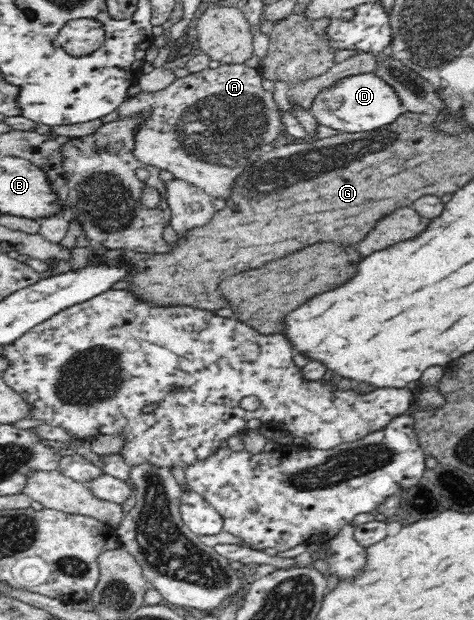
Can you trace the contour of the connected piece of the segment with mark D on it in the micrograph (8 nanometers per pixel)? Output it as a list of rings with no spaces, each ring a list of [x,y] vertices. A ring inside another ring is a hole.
[[[371,72],[342,78],[324,88],[316,96],[311,114],[319,125],[356,133],[374,131],[395,122],[402,114],[401,109],[402,103],[396,90]]]

